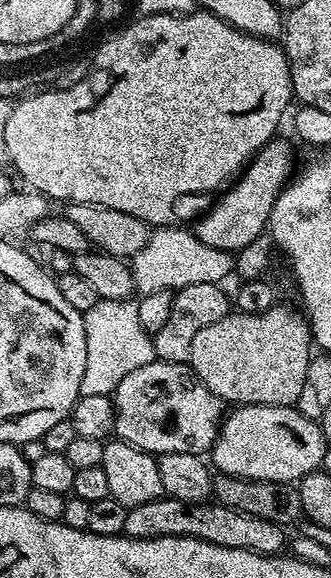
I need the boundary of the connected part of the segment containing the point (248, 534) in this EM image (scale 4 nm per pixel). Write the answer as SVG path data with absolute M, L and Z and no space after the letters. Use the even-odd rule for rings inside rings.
M170 498L145 502L142 506L127 509L123 532L138 540L152 540L162 536L192 536L217 546L229 546L237 550L249 550L264 554L279 554L284 551L284 529L265 518L238 512L218 502L187 504Z

